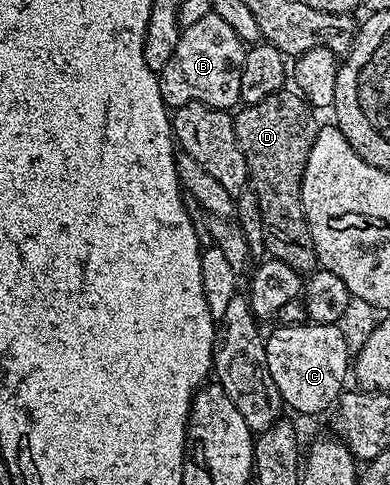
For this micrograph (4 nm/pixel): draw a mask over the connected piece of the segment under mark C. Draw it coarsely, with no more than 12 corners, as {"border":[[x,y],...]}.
{"border":[[280,324],[264,341],[283,403],[327,413],[350,376],[340,324]]}

